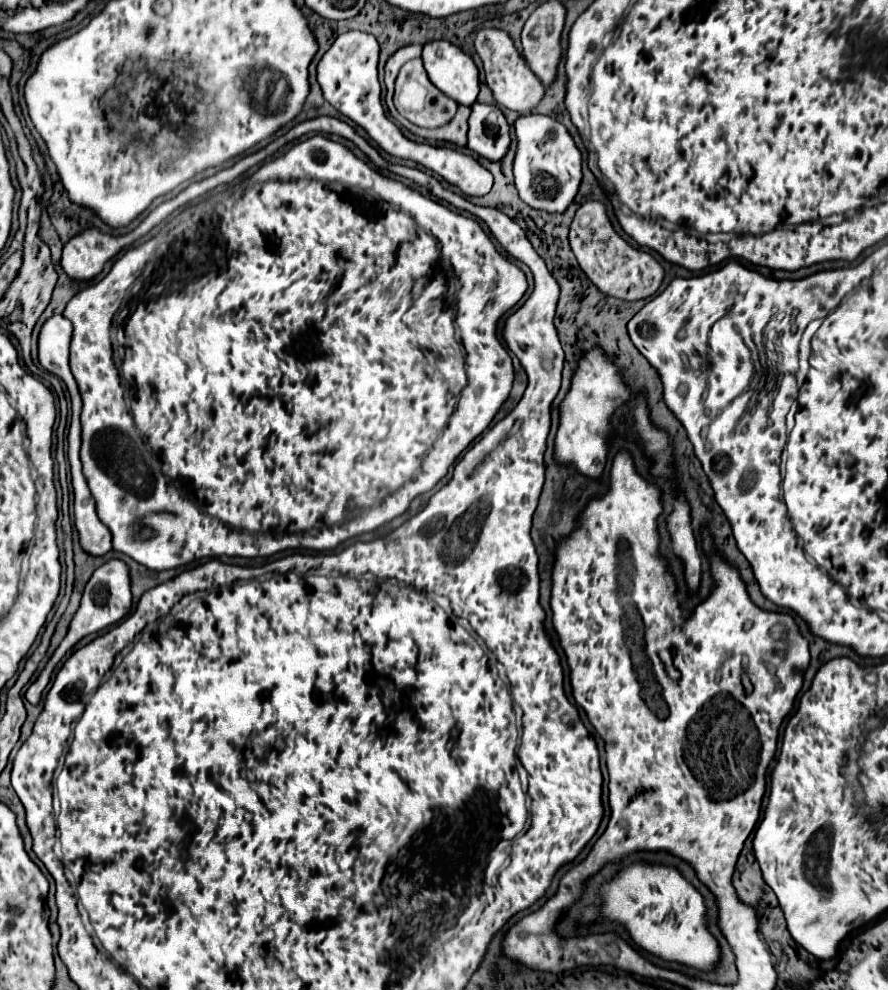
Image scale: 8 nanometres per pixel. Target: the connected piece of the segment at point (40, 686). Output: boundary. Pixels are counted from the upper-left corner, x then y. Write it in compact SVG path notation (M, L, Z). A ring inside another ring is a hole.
M109 560L105 562L103 566L99 566L93 576L89 578L87 586L85 586L85 592L83 592L83 598L81 598L81 604L79 604L79 610L75 612L71 624L69 624L69 630L67 630L67 636L63 638L63 642L59 644L59 648L53 652L51 660L45 664L45 668L41 670L41 674L37 676L37 680L27 688L25 692L25 698L31 702L31 704L37 704L41 700L41 692L45 690L45 686L49 684L51 680L51 674L57 666L57 662L65 656L65 652L69 648L73 648L81 638L89 636L89 634L95 634L115 622L119 622L131 608L131 590L129 590L129 570L127 566L121 562L121 560Z

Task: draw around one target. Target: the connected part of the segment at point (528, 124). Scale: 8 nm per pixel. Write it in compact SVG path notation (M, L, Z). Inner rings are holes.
M523 114L515 120L517 152L513 176L519 198L531 208L545 212L563 212L577 194L581 182L581 152L577 150L567 128L543 114Z

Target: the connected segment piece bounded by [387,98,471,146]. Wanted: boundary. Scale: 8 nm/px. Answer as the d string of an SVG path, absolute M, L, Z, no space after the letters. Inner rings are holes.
M387 98L387 104L389 104L389 114L401 122L409 132L421 136L421 138L427 138L427 140L443 140L443 142L455 142L457 146L465 146L467 144L467 118L469 118L469 112L471 108L469 106L459 106L455 118L447 124L447 126L439 126L435 130L427 130L427 128L421 128L421 126L415 126L411 124L409 120L405 120L403 116L399 116L399 112L391 106L391 98Z

